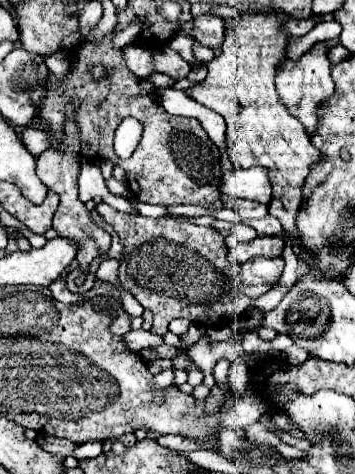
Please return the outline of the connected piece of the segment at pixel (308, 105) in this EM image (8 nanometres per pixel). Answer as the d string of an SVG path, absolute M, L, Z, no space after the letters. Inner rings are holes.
M337 38L329 40L329 42L319 42L309 52L305 52L299 62L285 60L285 64L277 76L279 100L287 106L289 114L295 114L295 118L301 120L301 124L309 132L315 132L315 128L319 124L319 108L335 92L335 84L331 80L331 62L327 60L327 46L335 46L335 44L339 44Z

